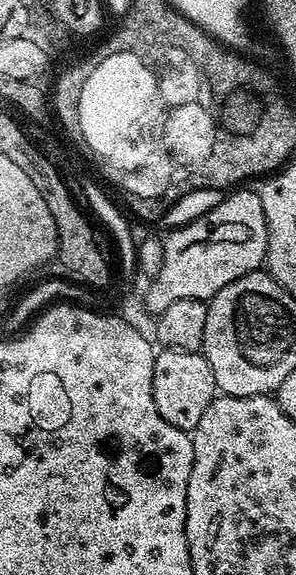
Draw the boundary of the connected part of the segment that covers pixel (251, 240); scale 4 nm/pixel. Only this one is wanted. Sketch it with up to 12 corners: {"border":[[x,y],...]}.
{"border":[[230,191],[164,237],[151,313],[208,301],[264,265],[256,191]]}

